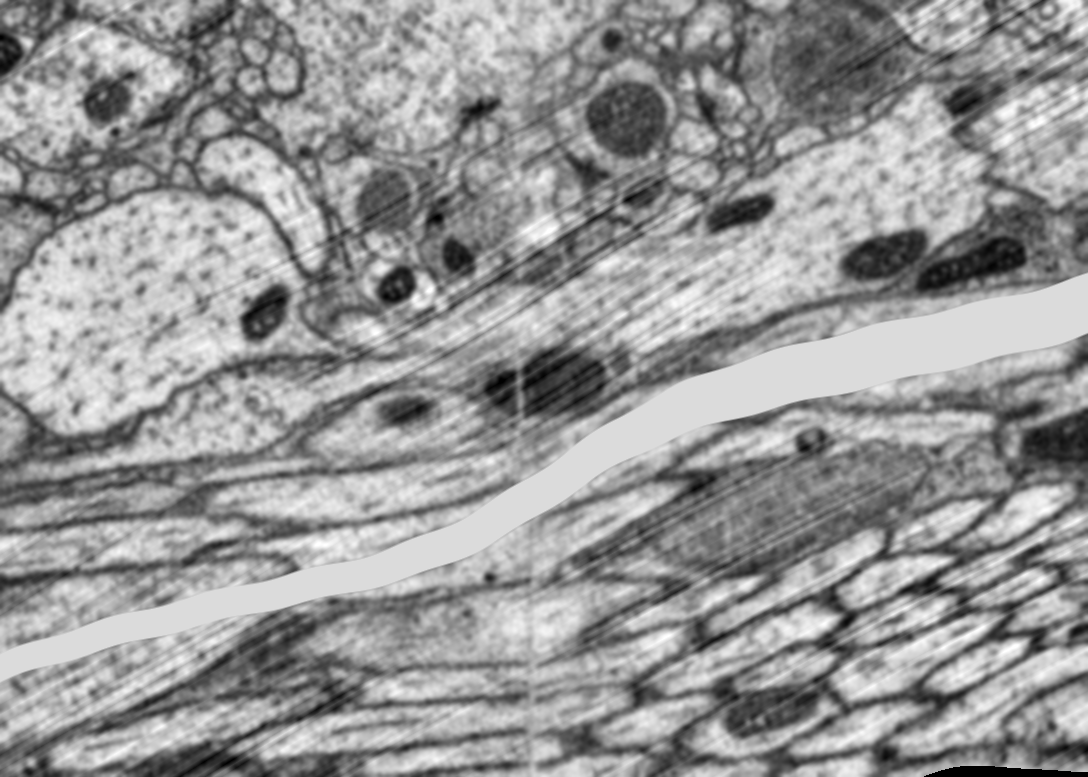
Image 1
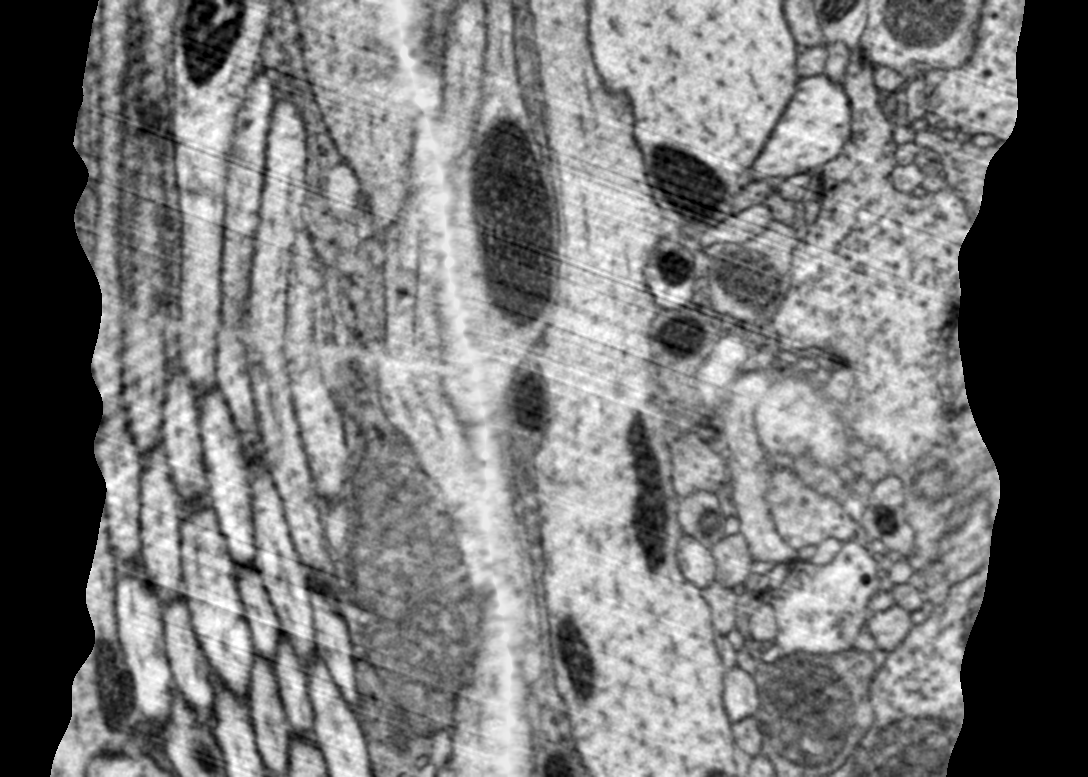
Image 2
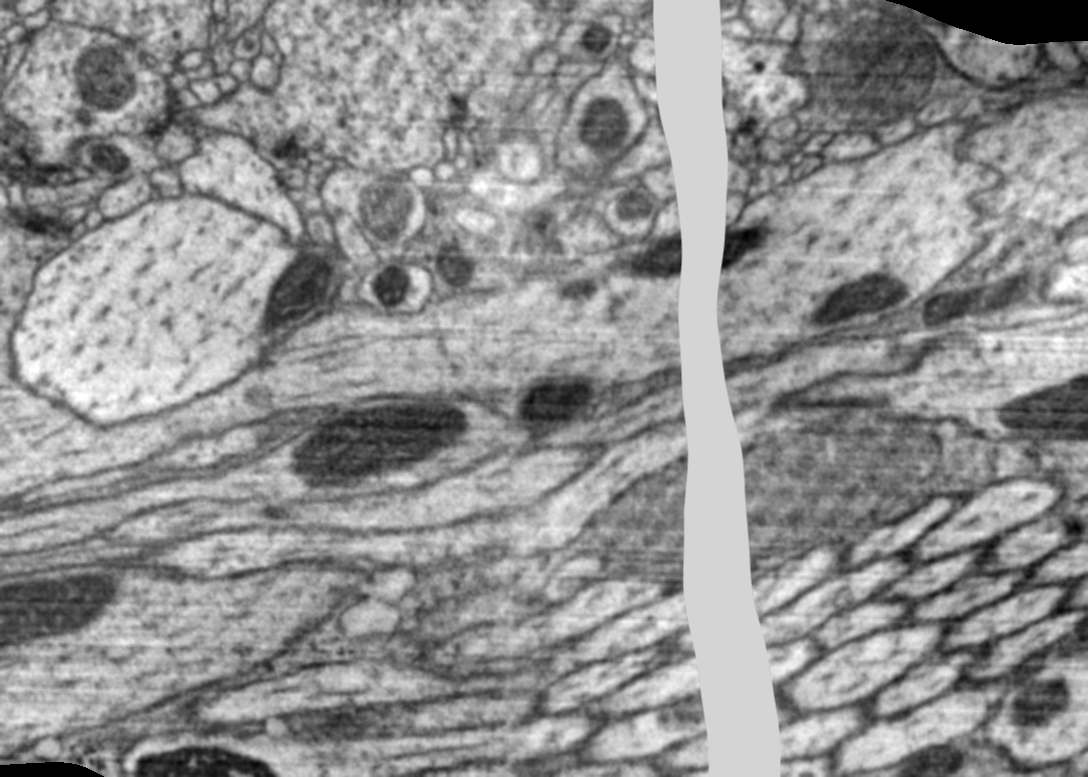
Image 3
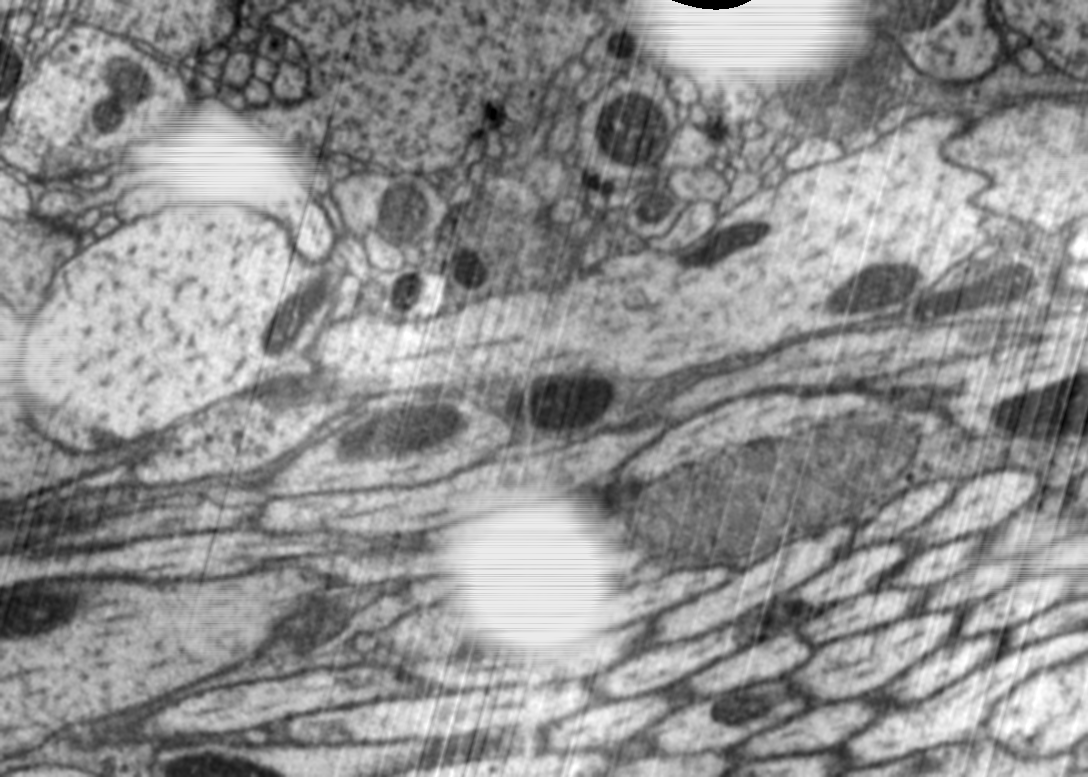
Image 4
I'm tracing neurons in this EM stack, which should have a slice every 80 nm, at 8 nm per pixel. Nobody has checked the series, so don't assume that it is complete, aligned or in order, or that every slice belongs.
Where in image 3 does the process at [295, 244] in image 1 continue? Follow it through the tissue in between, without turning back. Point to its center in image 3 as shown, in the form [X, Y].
[226, 166]

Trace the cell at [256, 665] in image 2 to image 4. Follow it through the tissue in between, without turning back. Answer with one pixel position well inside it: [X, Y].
[969, 589]

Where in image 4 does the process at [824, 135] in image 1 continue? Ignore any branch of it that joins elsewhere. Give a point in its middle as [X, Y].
[815, 150]

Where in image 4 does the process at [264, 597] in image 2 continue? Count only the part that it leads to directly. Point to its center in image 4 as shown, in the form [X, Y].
[878, 609]

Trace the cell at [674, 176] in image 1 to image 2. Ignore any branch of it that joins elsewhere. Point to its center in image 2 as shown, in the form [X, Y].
[732, 560]

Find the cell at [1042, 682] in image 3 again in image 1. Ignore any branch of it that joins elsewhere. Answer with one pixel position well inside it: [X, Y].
[1075, 712]

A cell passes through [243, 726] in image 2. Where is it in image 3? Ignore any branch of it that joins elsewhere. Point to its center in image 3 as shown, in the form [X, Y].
[1014, 614]

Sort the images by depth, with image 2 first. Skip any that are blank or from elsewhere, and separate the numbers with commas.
2, 3, 4, 1

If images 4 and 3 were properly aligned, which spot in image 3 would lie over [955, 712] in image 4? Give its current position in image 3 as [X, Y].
[971, 711]

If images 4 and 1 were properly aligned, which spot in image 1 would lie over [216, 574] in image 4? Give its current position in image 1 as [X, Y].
[210, 557]

